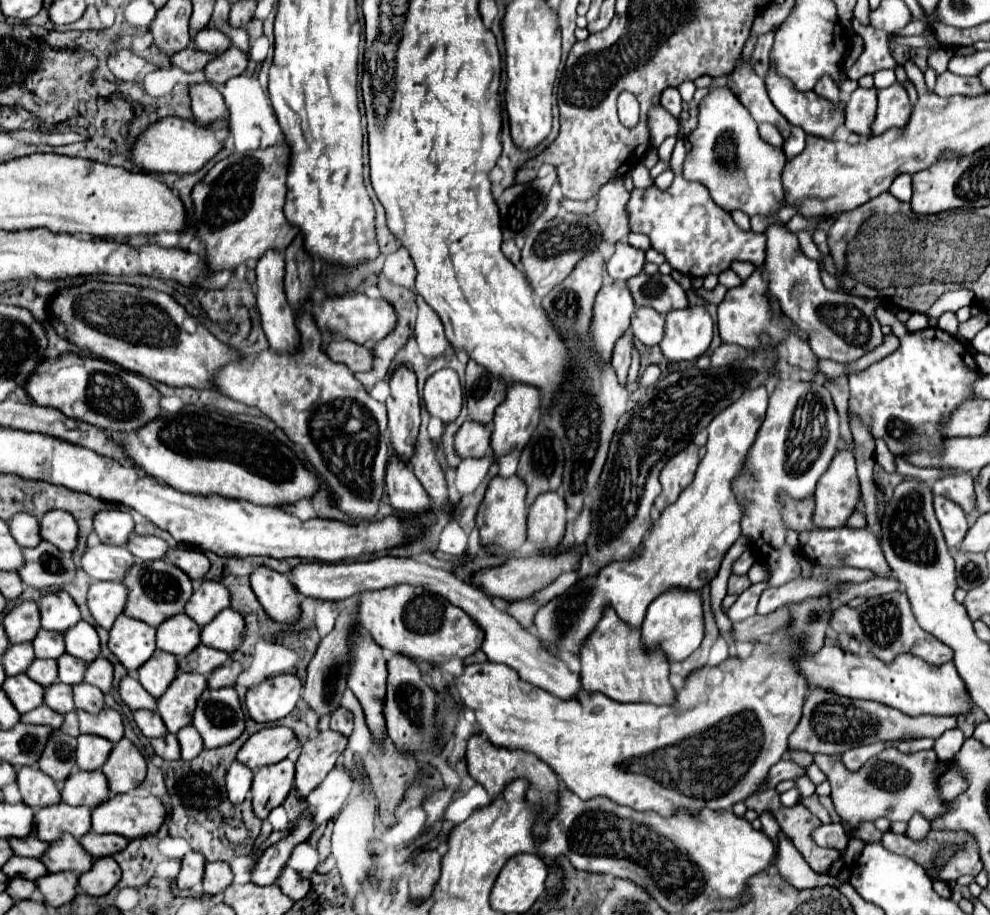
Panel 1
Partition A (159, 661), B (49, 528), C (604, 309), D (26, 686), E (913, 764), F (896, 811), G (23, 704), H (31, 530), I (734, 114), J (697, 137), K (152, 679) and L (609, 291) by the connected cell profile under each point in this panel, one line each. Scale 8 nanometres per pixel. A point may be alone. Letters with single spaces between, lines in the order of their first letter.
A K
B
C L
D G
E F
H
I J

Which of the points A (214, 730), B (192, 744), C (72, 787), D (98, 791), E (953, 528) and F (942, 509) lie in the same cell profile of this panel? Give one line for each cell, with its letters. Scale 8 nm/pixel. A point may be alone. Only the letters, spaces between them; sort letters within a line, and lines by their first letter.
A
B
C D
E F

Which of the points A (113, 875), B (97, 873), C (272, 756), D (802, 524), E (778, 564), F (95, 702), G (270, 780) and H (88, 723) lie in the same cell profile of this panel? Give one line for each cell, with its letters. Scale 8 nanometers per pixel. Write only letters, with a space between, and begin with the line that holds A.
A B
C
D
E
F
G
H

